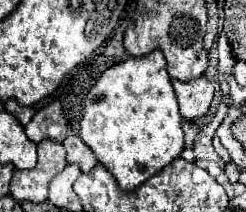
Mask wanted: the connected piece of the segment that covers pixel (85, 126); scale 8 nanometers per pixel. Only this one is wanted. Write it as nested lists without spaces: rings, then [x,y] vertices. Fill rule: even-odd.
[[[155,50],[143,58],[127,58],[107,68],[85,98],[83,116],[79,120],[79,136],[93,150],[95,158],[115,176],[121,190],[135,190],[153,174],[171,164],[185,148],[181,114],[177,108],[171,78],[165,70],[163,52]]]

